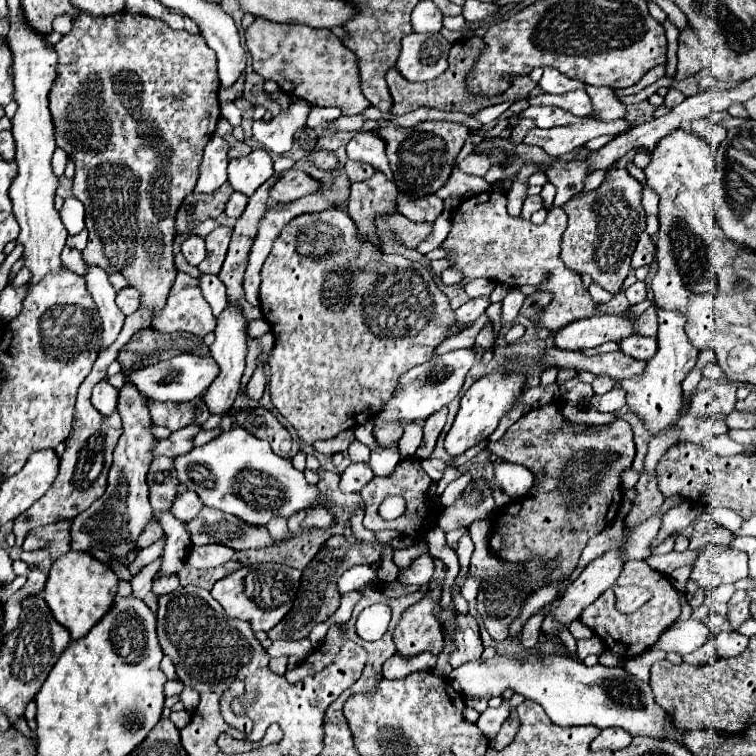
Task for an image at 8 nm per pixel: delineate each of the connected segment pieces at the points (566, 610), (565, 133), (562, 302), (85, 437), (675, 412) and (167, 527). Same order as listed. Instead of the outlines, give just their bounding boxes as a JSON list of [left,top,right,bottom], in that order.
[[553,545,623,627],[525,119,629,157],[441,189,599,331],[13,309,153,547],[617,307,699,435],[157,513,191,575]]

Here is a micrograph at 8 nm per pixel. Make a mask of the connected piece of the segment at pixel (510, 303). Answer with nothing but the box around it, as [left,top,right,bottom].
[501,289,525,326]

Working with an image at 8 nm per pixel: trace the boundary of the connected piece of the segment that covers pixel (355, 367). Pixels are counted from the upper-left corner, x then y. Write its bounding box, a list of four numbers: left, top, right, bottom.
[259,209,471,443]

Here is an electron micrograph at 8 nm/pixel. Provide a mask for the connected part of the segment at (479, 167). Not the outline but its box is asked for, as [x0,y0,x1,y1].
[457,153,491,177]

